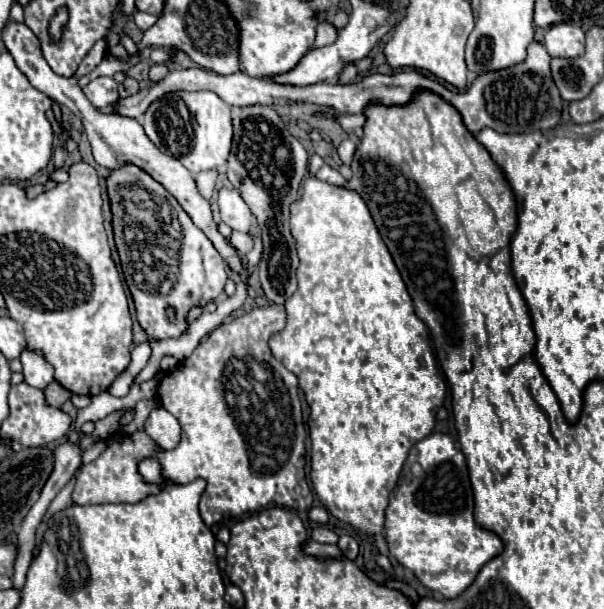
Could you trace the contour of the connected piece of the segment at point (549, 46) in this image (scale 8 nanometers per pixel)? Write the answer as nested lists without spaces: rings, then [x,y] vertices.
[[[554,24],[544,34],[544,46],[552,58],[578,58],[584,54],[584,30],[572,24]]]

